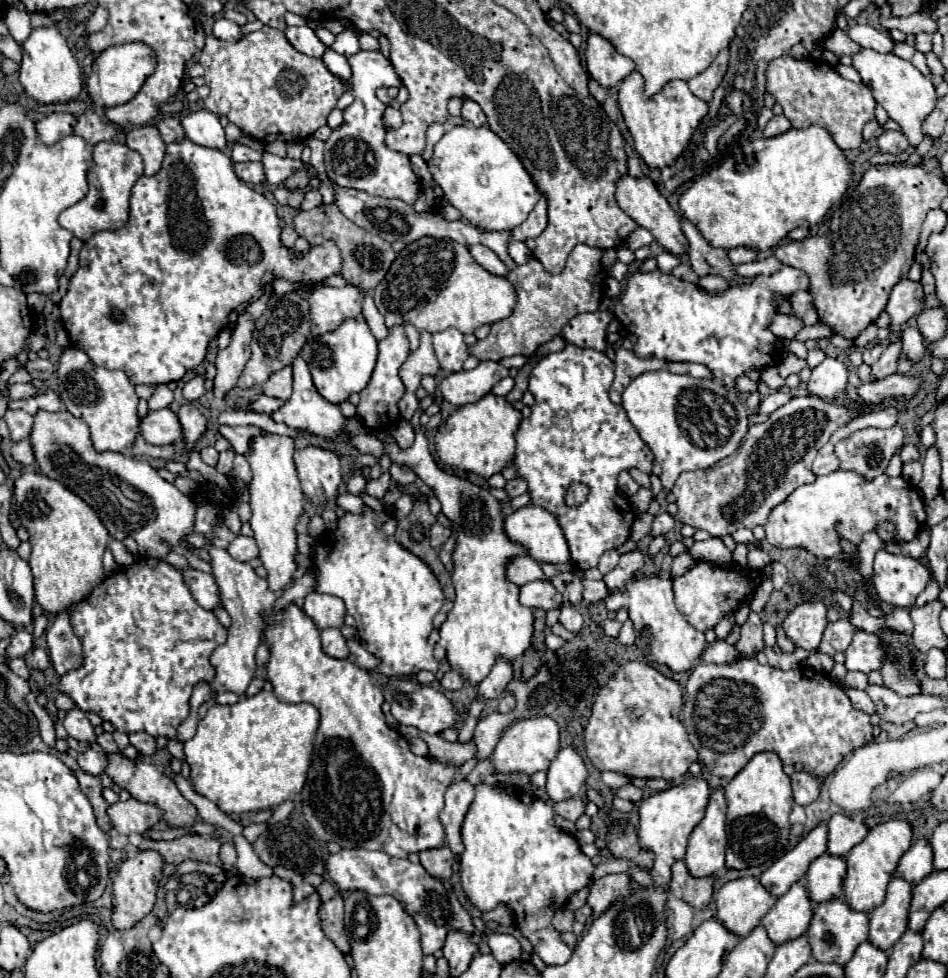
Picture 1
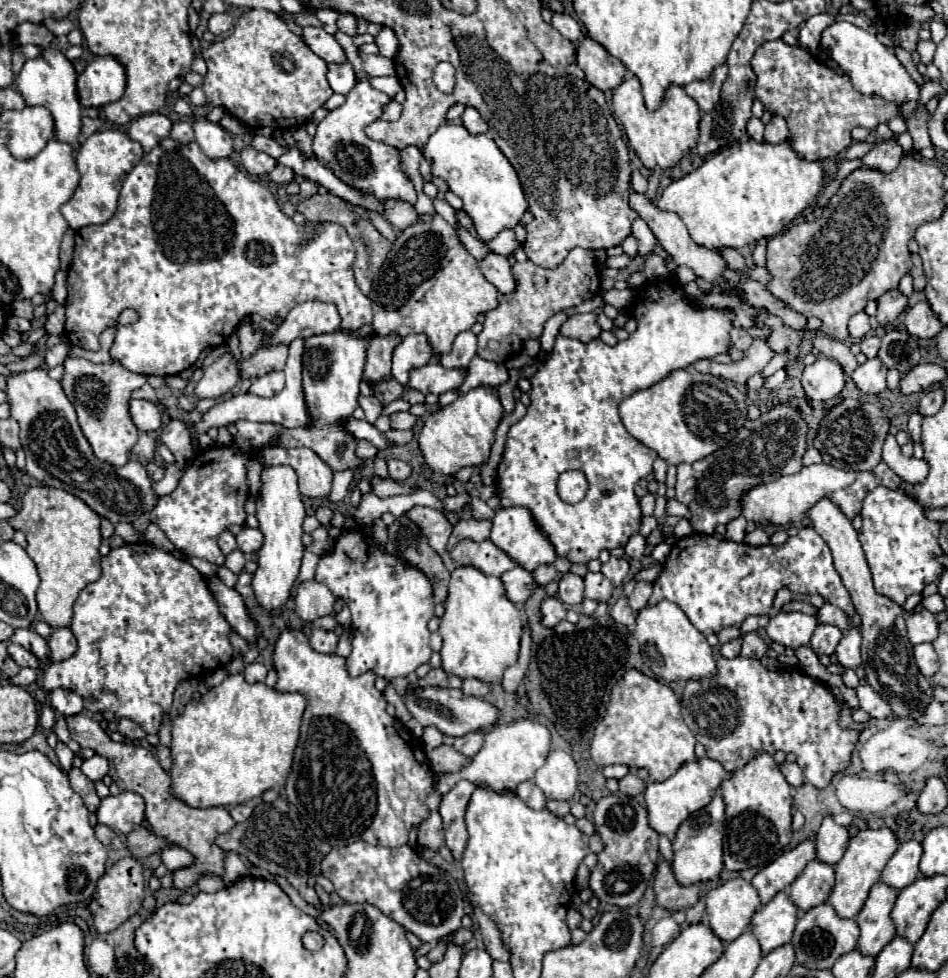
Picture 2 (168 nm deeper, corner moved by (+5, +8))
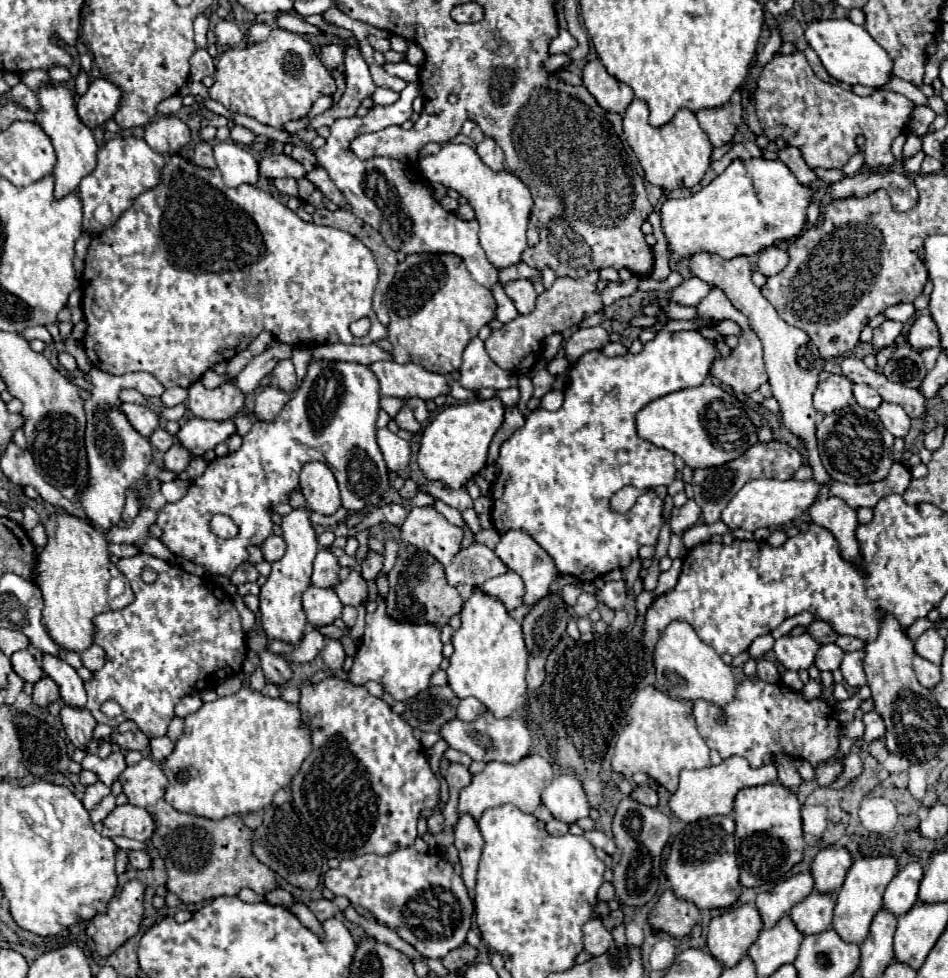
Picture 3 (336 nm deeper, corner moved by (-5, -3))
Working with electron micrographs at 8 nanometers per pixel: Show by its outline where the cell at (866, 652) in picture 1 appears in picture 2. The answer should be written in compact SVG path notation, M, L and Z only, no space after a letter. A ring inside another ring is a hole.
M850 628L838 648L836 648L836 656L838 656L838 662L844 666L844 668L858 668L862 666L862 654L860 654L860 644L862 644L862 634L860 634L860 628Z

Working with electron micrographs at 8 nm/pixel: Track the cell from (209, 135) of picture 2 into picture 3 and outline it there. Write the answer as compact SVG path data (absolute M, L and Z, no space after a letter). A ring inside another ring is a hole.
M222 141L214 145L214 157L228 187L238 187L242 183L258 183L258 161L244 145Z

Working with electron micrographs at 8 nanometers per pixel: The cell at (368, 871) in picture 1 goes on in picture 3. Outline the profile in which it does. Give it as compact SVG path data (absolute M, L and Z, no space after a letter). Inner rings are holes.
M400 847L388 855L362 855L344 859L336 869L328 869L324 885L334 895L344 895L352 905L360 905L370 917L396 931L424 957L446 957L448 951L466 941L474 903L442 853L418 853L414 847Z

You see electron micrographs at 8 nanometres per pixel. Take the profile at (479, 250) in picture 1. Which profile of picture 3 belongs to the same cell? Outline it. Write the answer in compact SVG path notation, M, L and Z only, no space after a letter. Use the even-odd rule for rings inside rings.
M518 279L516 283L508 283L508 287L504 287L506 295L514 301L518 313L526 315L534 309L534 303L536 303L536 291L534 291L534 285L528 283L526 279Z

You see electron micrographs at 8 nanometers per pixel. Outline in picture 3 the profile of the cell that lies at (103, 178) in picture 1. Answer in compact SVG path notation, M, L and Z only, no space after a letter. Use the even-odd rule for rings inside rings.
M116 137L110 139L98 151L96 169L82 179L78 187L78 195L82 201L82 227L86 231L104 231L112 227L112 223L132 205L132 201L144 191L156 187L160 183L160 175L164 165L168 163L168 155L156 153L148 147L144 139L138 137Z

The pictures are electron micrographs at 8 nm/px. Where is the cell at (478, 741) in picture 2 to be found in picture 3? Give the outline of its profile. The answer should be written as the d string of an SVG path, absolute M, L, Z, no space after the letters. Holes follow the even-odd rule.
M448 747L448 749L444 751L444 757L446 757L450 763L460 763L460 765L464 765L464 767L468 767L468 765L472 763L472 759L468 759L468 755L464 755L464 753L460 753L460 751L452 749L452 747Z

